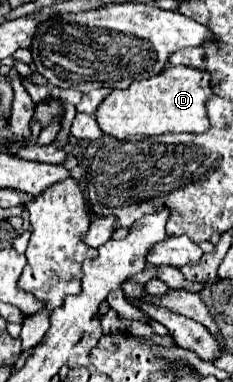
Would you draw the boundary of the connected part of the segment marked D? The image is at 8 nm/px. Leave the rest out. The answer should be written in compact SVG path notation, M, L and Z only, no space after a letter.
M166 66L160 74L132 82L126 90L112 90L96 110L96 122L104 134L126 138L132 134L158 136L166 132L204 132L210 122L204 102L212 96L210 74L184 66Z

